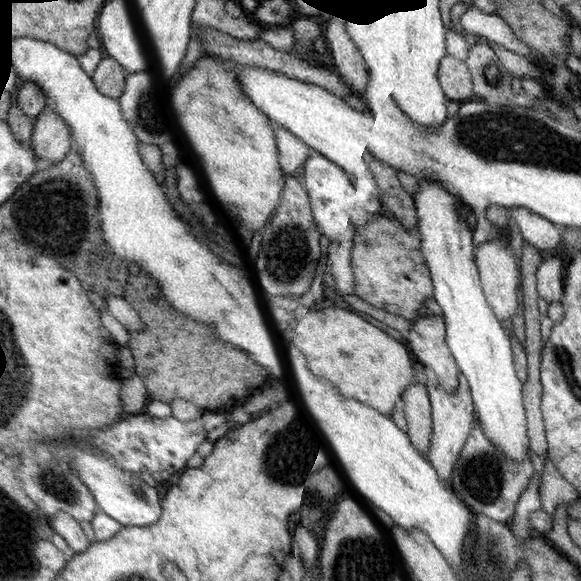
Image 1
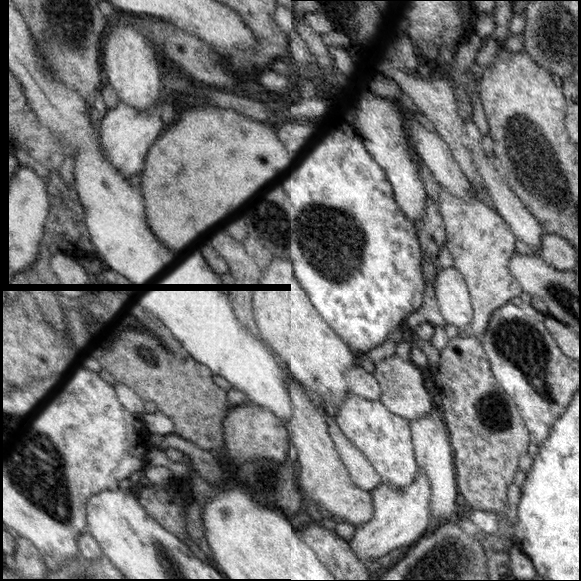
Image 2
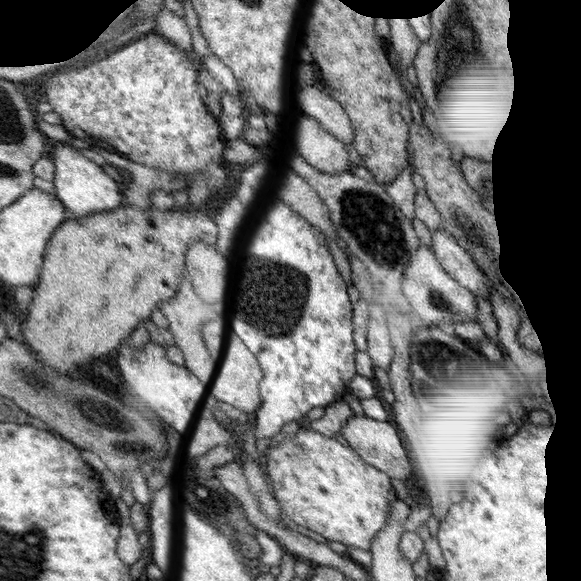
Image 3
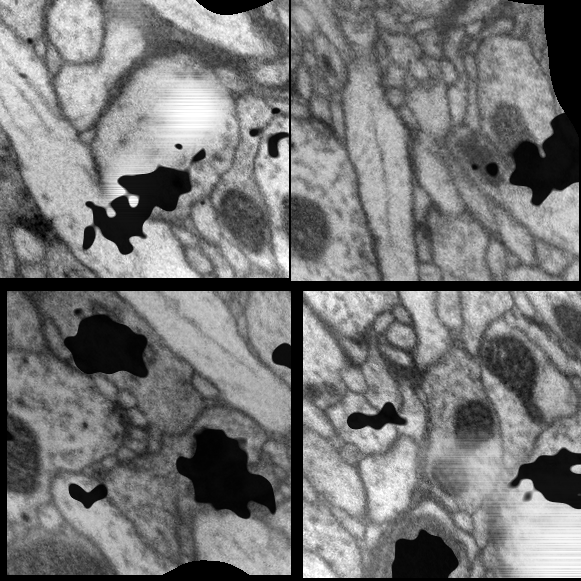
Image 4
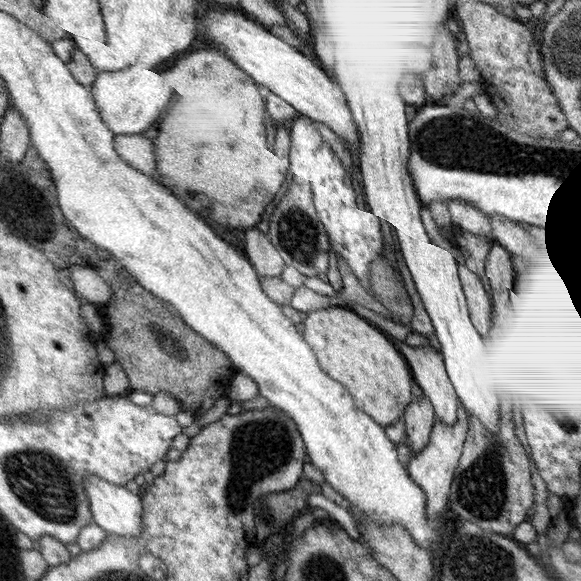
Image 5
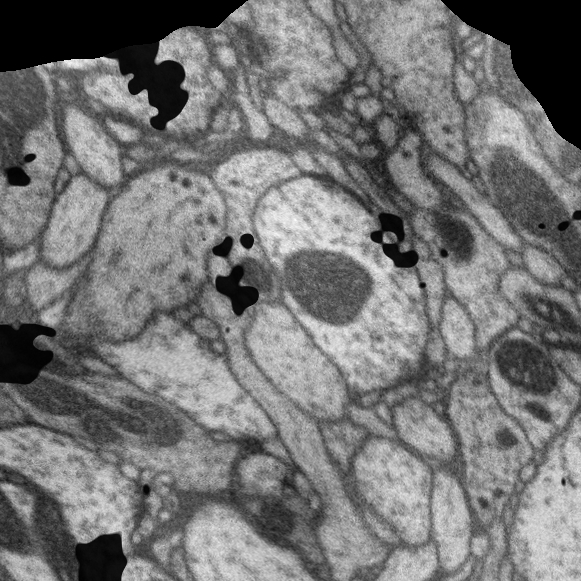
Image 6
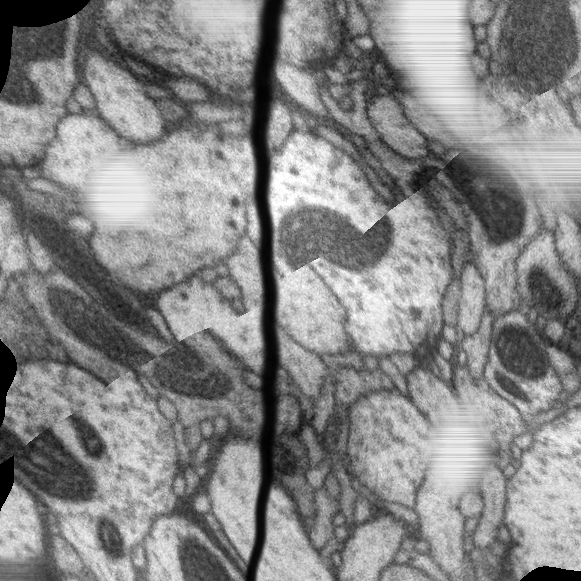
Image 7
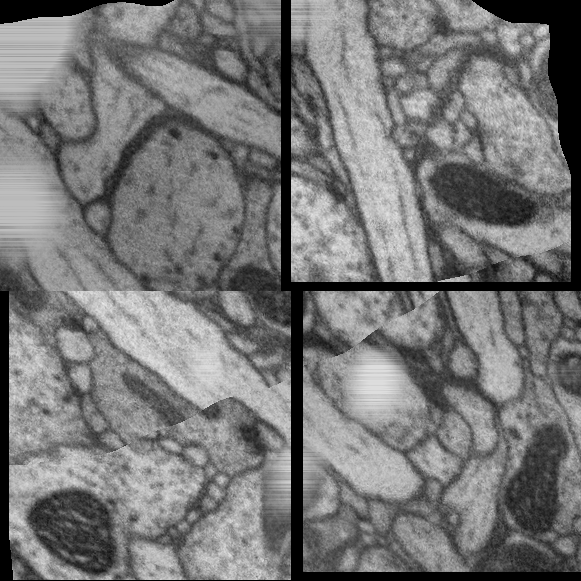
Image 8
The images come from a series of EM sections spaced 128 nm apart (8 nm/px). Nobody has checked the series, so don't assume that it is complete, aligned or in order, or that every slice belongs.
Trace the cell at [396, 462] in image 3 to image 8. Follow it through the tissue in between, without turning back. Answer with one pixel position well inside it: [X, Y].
[453, 433]

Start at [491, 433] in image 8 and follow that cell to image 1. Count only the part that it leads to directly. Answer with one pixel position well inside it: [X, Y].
[426, 342]

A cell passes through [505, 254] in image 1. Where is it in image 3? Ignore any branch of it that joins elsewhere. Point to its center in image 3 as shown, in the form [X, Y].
[380, 350]

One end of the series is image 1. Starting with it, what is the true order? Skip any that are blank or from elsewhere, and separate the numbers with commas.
1, 5, 8, 4, 2, 6, 7, 3

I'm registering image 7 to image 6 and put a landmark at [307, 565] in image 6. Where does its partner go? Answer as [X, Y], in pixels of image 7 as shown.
[292, 516]

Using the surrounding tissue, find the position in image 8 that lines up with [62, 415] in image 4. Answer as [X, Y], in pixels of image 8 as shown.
[139, 486]

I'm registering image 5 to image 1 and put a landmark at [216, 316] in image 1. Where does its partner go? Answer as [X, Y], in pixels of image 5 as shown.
[198, 293]

